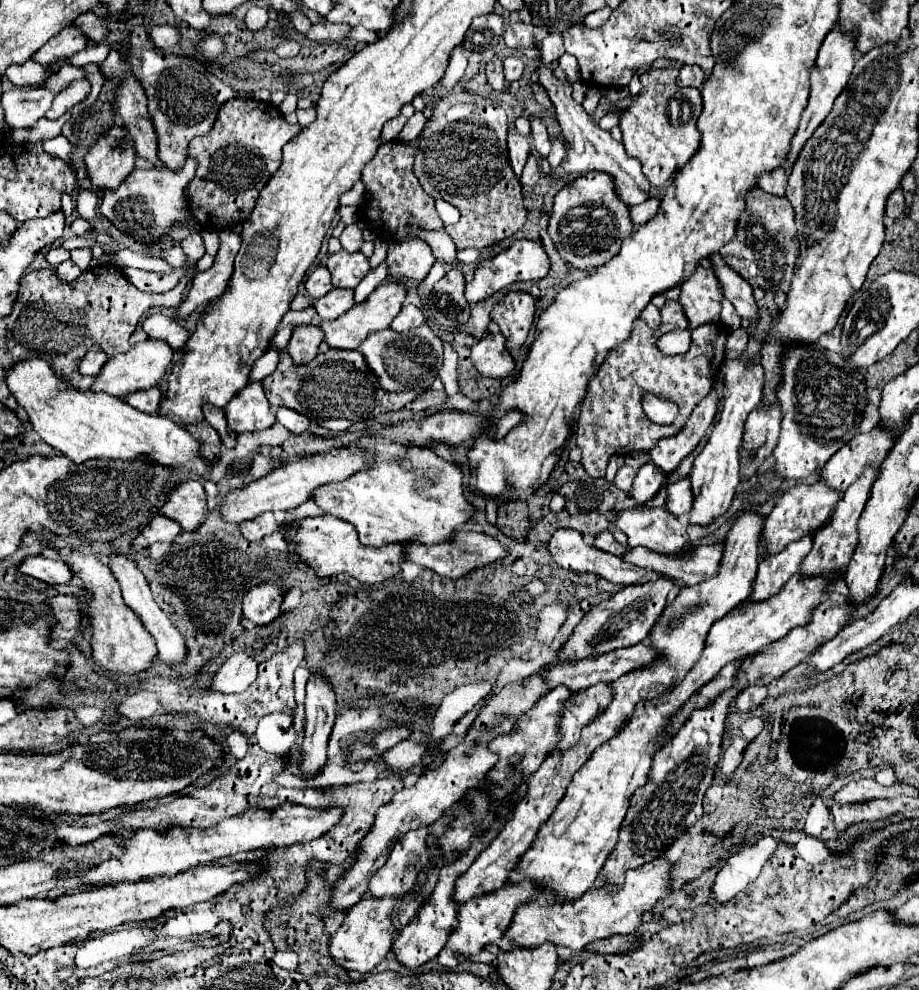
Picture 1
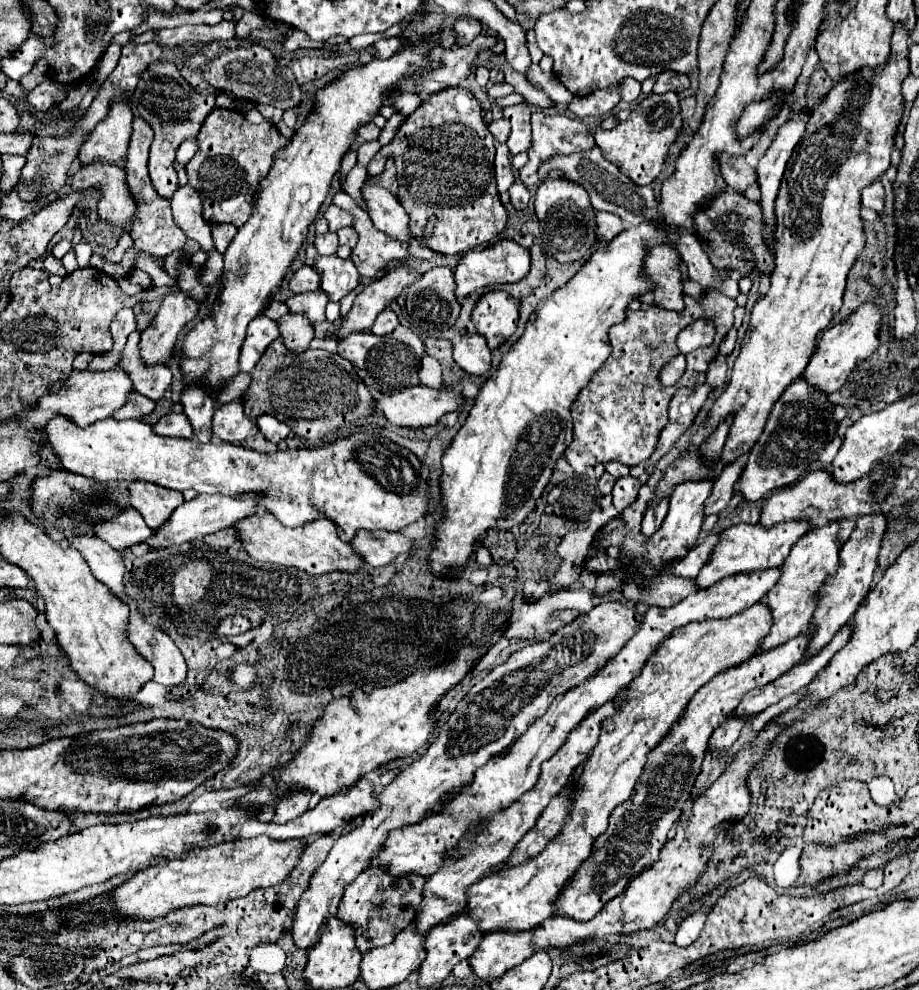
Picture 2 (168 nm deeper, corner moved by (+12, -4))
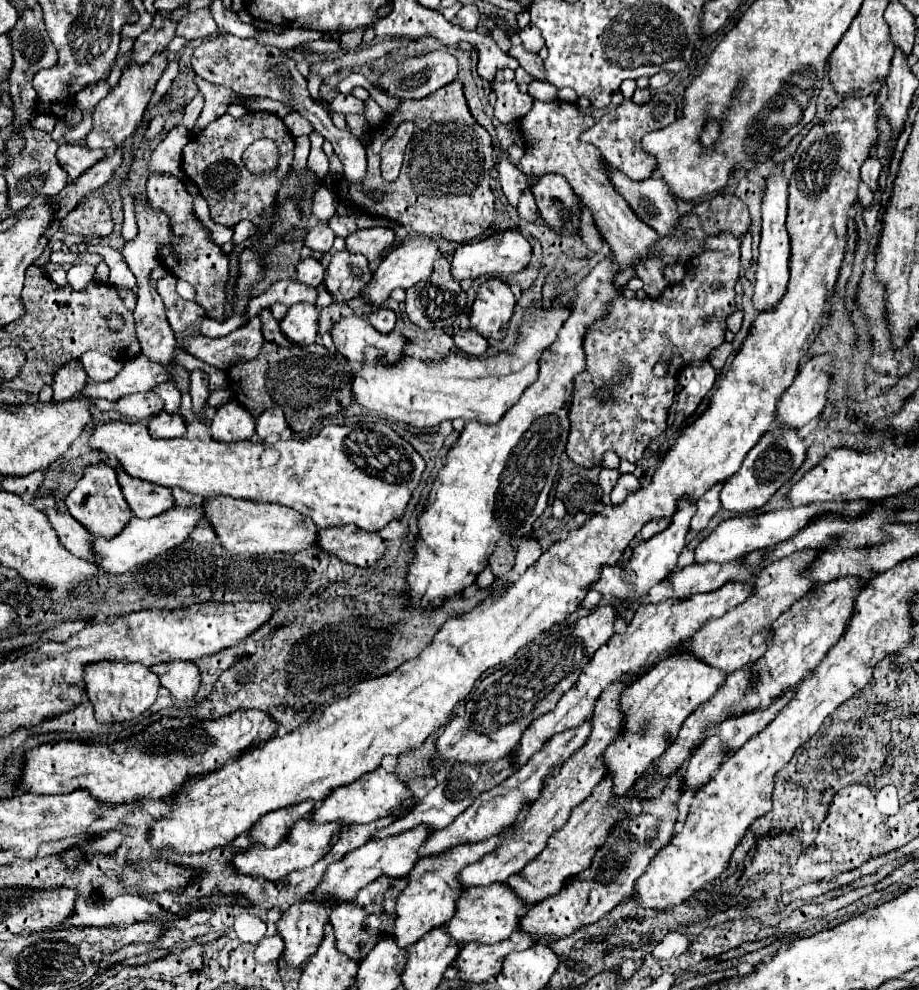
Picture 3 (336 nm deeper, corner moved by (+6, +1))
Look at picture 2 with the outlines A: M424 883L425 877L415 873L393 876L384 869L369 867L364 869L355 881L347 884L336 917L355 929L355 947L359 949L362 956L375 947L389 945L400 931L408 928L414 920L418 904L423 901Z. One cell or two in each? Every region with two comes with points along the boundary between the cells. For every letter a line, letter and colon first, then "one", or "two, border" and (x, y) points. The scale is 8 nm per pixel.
A: one

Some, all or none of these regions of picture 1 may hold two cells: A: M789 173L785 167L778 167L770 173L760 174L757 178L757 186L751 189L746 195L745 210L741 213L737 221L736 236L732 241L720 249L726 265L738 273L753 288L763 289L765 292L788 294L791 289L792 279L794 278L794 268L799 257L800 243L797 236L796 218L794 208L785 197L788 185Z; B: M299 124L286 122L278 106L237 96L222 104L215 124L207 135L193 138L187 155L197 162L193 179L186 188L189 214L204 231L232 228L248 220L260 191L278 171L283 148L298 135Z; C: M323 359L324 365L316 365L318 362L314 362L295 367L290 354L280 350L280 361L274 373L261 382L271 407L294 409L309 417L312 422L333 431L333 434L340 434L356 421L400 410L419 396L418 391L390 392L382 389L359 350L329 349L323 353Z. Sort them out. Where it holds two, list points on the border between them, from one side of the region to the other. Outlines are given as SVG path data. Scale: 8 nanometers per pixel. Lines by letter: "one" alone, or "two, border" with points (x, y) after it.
A: two, border (756, 186), (775, 196), (784, 197)
B: one
C: one

